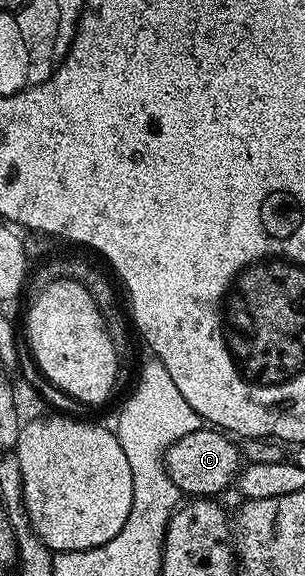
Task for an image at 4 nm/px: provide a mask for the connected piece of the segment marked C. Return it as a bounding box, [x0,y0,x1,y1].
[164,428,242,496]

